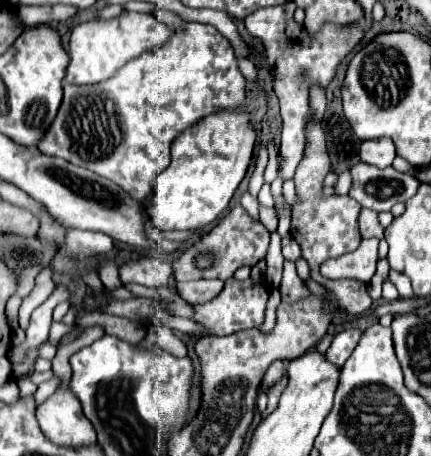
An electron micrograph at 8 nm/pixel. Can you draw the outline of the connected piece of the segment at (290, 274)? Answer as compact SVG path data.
M290 260L284 262L284 274L282 274L280 292L282 292L282 300L284 300L284 302L296 302L298 298L310 294L310 292L306 290L304 282L298 278L298 274L296 274L296 270L294 270L294 264L292 264Z

